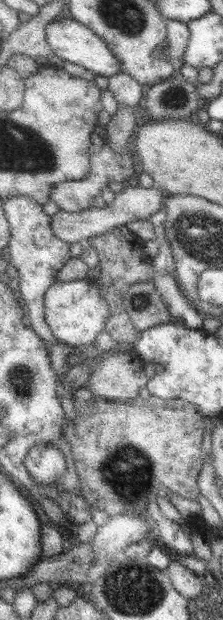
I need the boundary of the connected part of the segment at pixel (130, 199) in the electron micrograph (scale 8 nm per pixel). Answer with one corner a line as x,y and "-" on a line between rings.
155,184
149,188
126,187
115,195
115,199
107,207
89,206
79,213
59,210
51,218
51,227
60,240
70,245
89,242
94,236
108,234
114,228
126,227
135,220
149,219
162,209
164,196
167,194

